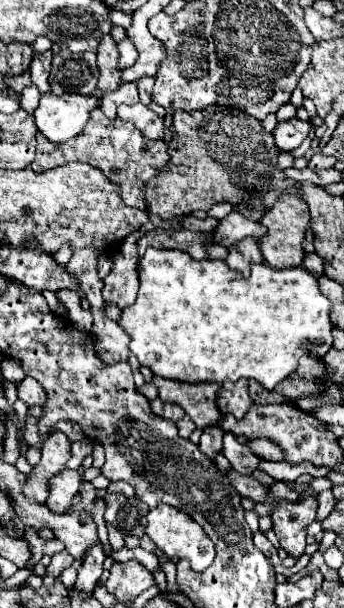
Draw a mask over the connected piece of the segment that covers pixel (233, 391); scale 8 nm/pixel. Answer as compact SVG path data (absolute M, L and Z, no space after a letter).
M239 379L235 383L225 381L221 385L221 391L217 393L217 407L221 413L233 413L237 419L241 419L251 405L253 399L247 393L247 379Z

